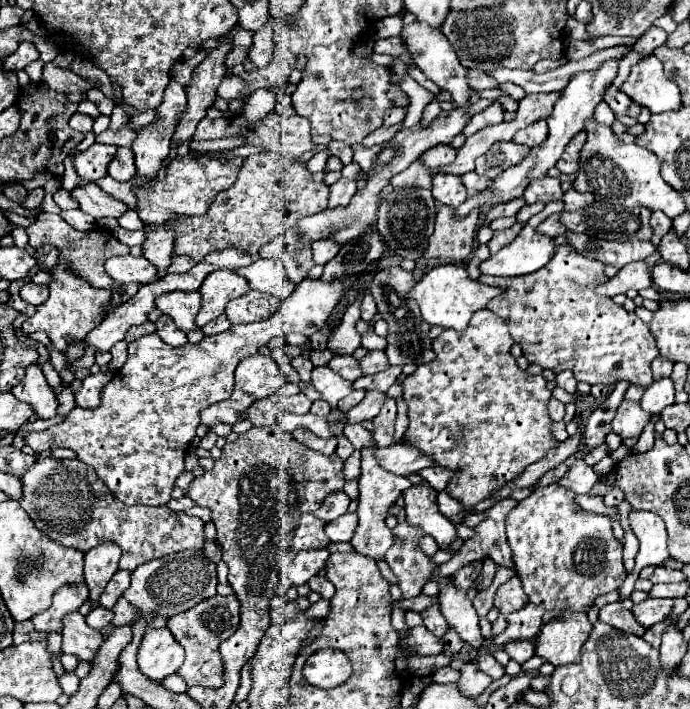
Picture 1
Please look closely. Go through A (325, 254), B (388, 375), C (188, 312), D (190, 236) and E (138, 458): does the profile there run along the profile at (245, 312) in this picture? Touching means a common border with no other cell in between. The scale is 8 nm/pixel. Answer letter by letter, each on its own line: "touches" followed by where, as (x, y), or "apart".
A: apart
B: apart
C: apart
D: apart
E: touches (259, 321)

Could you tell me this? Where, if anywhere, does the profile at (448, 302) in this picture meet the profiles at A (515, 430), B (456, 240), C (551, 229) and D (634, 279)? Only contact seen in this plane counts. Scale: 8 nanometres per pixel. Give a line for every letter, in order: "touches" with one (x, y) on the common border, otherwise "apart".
A: touches (467, 323)
B: touches (457, 263)
C: apart
D: apart

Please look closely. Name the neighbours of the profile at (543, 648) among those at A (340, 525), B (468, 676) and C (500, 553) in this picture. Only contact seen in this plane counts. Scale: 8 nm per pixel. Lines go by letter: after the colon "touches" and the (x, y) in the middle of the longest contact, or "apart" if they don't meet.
A: apart
B: apart
C: apart

